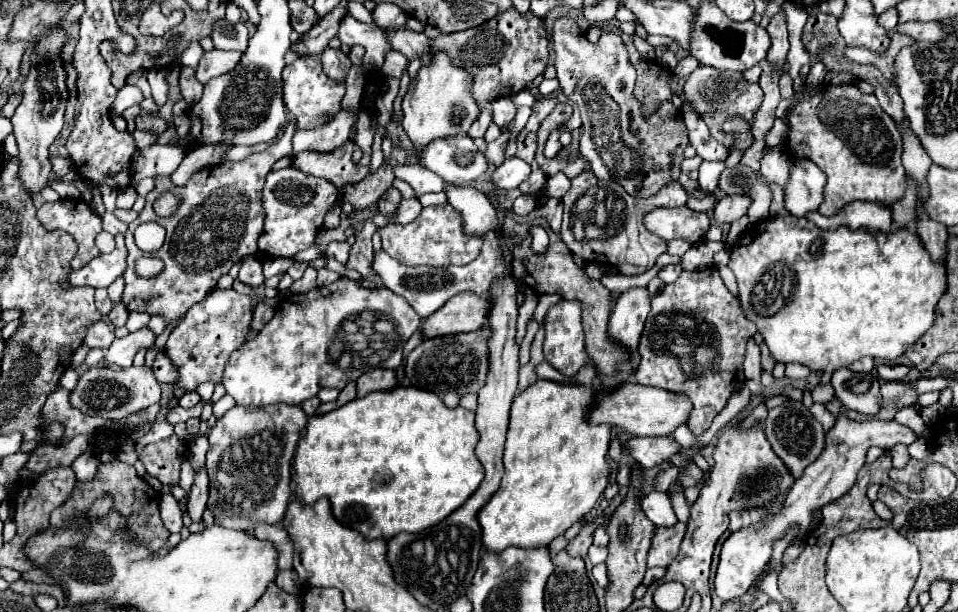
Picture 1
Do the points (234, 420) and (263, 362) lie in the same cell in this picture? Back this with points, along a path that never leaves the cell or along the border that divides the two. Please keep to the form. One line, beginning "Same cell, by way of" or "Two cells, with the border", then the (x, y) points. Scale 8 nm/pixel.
Two cells, with the border (236, 405), (246, 406), (250, 408), (265, 408), (279, 403), (286, 403), (286, 406), (300, 406)

